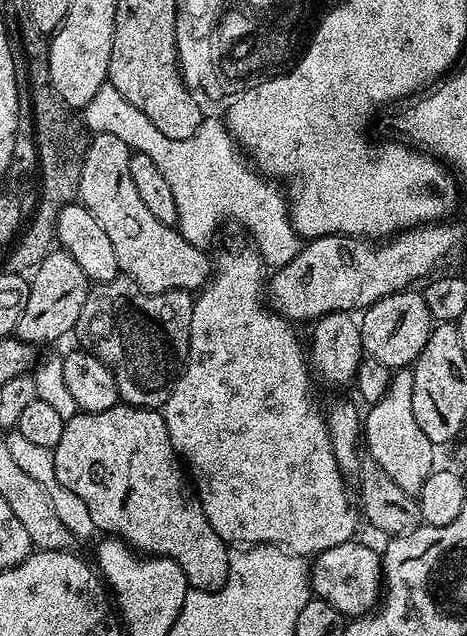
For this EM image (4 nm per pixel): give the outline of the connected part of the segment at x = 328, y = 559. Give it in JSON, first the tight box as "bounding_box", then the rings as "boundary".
{"bounding_box":[309,539,383,618],"boundary":[[[359,539],[337,543],[337,547],[329,547],[314,554],[309,568],[312,594],[318,600],[337,607],[344,618],[362,617],[376,608],[381,597],[383,563],[380,554],[374,553],[369,546],[362,545]]]}

